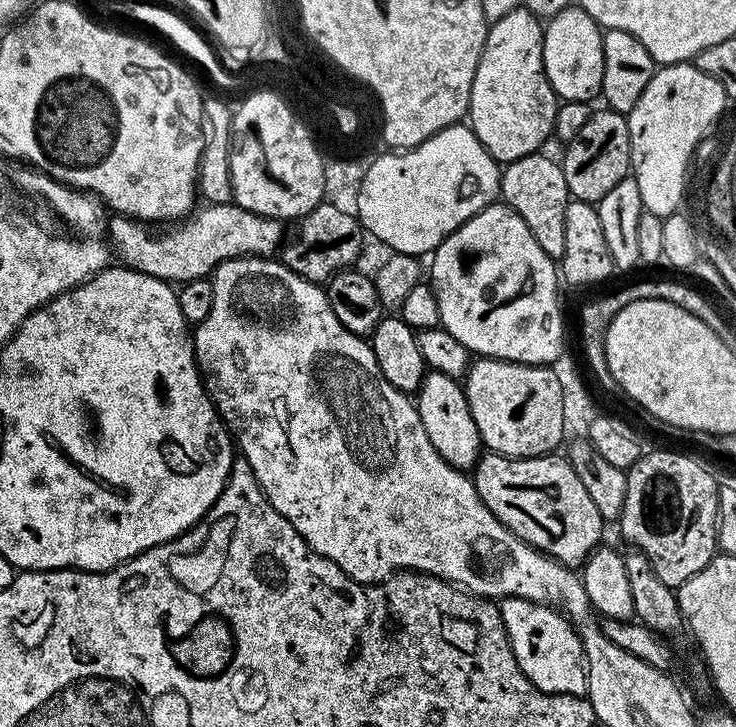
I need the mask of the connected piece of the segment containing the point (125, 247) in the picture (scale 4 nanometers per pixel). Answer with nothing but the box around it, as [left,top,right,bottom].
[110,202,285,286]

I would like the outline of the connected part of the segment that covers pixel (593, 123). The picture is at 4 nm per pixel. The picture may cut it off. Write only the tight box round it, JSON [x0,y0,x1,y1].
[562,106,632,204]

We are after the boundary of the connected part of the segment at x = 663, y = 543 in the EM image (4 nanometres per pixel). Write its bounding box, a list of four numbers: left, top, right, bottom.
[618,451,720,590]

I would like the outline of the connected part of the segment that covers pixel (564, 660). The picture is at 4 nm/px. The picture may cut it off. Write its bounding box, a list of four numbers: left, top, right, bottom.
[499,596,588,696]

